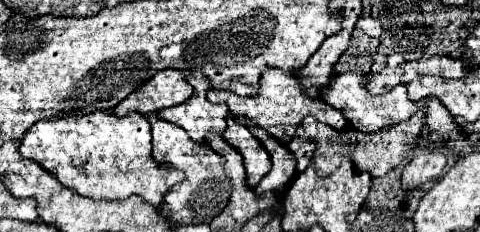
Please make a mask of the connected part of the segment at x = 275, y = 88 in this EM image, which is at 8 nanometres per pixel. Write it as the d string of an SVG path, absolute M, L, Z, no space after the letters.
M270 67L258 81L258 95L254 97L240 97L236 93L228 90L210 89L207 98L211 103L228 105L230 113L236 117L246 117L252 123L256 123L260 129L264 129L266 133L270 133L272 137L276 137L276 141L280 141L282 145L288 145L290 139L296 133L296 127L300 125L300 121L306 115L314 115L318 121L334 127L334 129L344 129L348 127L348 121L342 117L342 113L338 109L332 109L330 105L326 105L326 101L320 99L308 99L302 93L302 87L298 85L296 77L288 71L280 71L276 67Z

